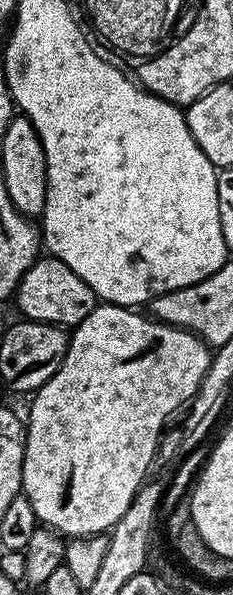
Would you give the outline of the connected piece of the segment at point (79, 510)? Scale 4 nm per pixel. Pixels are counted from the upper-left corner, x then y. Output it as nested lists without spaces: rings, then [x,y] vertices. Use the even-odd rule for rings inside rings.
[[[97,304],[82,323],[72,327],[69,334],[69,347],[63,356],[63,364],[57,369],[55,376],[51,376],[51,380],[47,380],[47,384],[40,386],[32,395],[31,401],[33,403],[29,406],[29,418],[27,414],[21,488],[24,497],[31,500],[31,508],[35,508],[38,523],[49,527],[50,530],[57,531],[66,539],[90,538],[92,534],[105,534],[111,531],[126,512],[128,505],[132,503],[132,498],[150,473],[153,459],[158,457],[158,442],[160,442],[161,435],[170,421],[168,418],[177,409],[180,411],[186,403],[196,396],[199,384],[209,367],[210,357],[210,347],[206,346],[205,341],[190,330],[180,330],[178,326],[169,326],[166,322],[157,321],[148,313],[138,312],[127,306]]]

